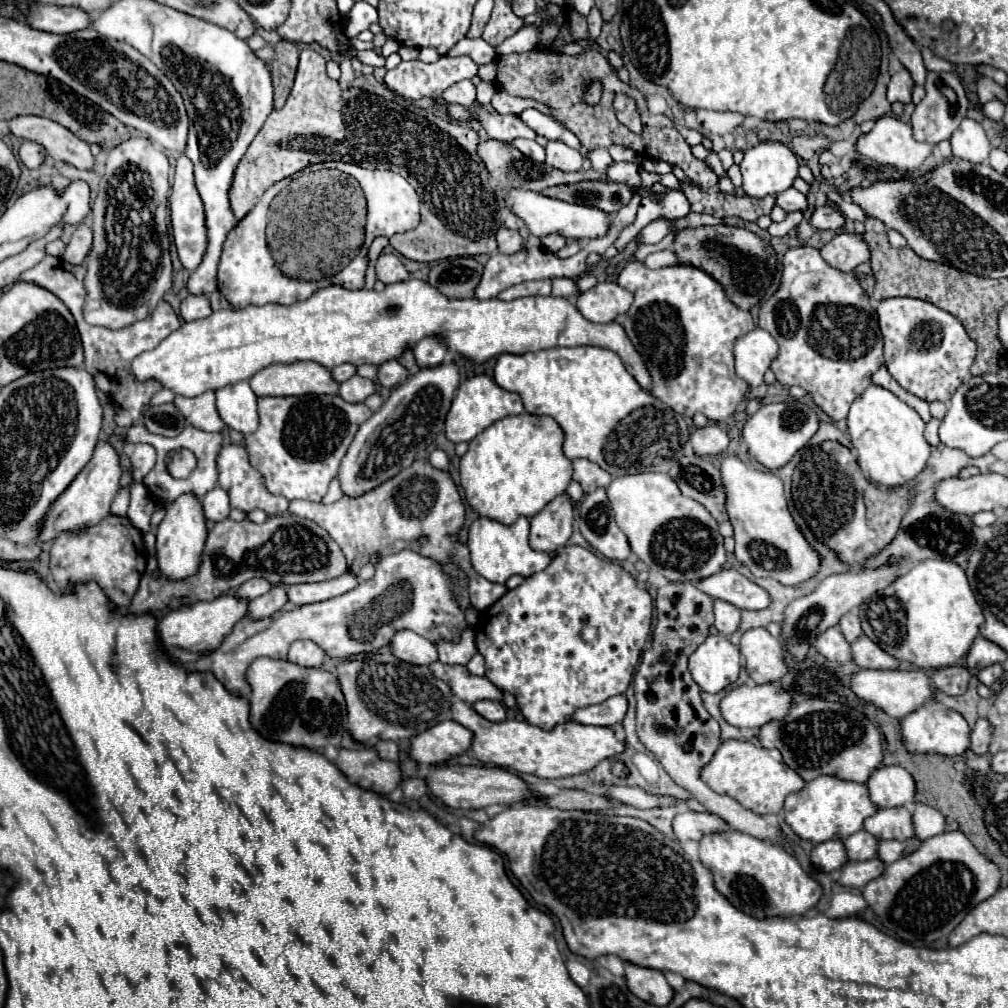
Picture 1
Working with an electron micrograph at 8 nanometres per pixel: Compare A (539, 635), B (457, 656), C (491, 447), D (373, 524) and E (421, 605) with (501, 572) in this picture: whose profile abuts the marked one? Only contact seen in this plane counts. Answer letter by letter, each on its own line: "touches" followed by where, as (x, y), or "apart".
A: touches (538, 572)
B: apart
C: touches (504, 522)
D: touches (477, 571)
E: apart

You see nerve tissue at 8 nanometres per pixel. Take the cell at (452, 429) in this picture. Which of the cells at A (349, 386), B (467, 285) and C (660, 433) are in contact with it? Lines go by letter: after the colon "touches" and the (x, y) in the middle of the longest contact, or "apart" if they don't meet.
A: apart
B: apart
C: touches (508, 391)

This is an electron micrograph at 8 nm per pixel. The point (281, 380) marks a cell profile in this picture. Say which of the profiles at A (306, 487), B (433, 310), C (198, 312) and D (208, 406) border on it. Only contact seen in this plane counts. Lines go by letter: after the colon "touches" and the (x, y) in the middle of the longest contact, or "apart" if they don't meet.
A: touches (298, 395)
B: touches (289, 363)
C: apart
D: apart

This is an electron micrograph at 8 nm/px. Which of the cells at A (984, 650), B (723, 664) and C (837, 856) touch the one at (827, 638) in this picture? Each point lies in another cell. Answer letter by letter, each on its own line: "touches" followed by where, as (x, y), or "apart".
A: apart
B: apart
C: apart

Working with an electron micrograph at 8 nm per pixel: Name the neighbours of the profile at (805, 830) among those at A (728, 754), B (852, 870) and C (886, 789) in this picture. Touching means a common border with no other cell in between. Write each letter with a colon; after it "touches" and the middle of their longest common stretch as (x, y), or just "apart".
A: touches (788, 796)
B: apart
C: touches (870, 796)

